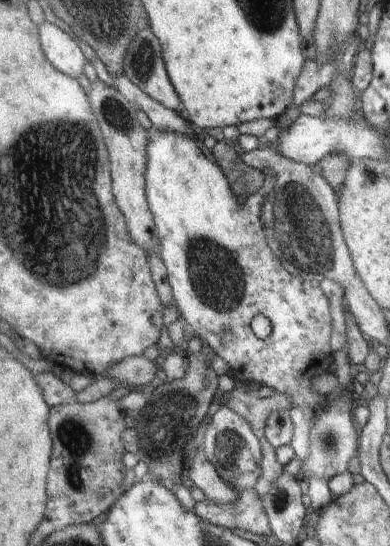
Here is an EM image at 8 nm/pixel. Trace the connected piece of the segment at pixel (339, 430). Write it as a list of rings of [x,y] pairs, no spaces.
[[[351,397],[335,399],[329,411],[315,412],[310,429],[310,455],[306,460],[298,458],[301,463],[300,477],[310,480],[313,476],[323,476],[329,479],[334,475],[349,472],[353,467],[353,459],[357,459],[360,450],[361,427],[355,419],[354,411],[360,402],[351,403]]]

